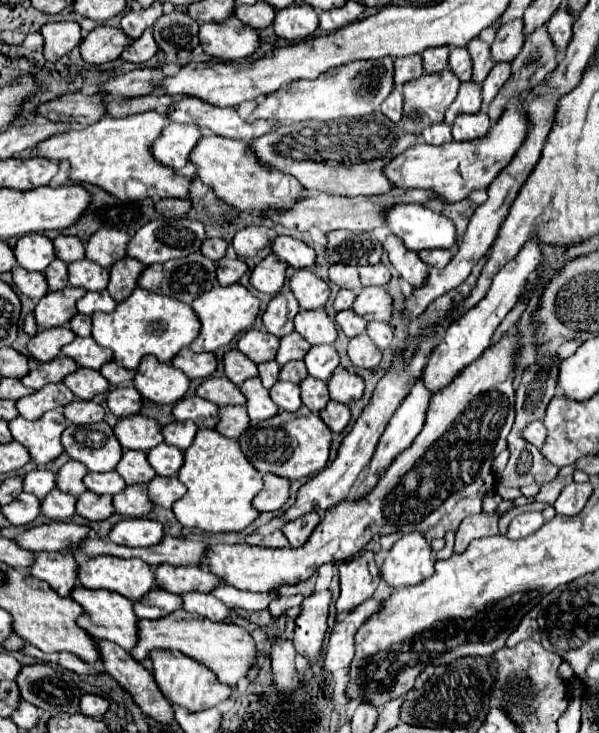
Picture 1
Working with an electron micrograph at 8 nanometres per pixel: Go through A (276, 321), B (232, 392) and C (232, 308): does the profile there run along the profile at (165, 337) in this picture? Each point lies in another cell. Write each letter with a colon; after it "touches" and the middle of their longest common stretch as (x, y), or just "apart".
A: apart
B: apart
C: touches (198, 321)

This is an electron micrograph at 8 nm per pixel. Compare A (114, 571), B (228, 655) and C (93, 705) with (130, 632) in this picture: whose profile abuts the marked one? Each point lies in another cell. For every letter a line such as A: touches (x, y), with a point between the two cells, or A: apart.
A: touches (107, 589)
B: touches (138, 636)
C: apart

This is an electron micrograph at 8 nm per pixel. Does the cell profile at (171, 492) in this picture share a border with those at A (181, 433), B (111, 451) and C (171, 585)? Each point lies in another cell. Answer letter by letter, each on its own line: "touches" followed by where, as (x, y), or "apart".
A: apart
B: apart
C: apart

